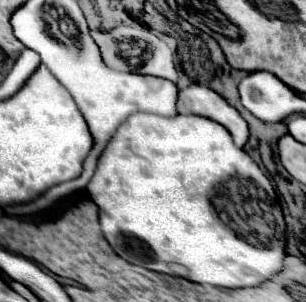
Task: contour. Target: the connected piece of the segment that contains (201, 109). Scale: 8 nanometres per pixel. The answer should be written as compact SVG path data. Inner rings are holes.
M191 85L179 91L177 109L179 113L203 115L225 125L233 135L233 141L237 147L243 147L249 139L249 127L245 119L237 113L237 109L231 107L219 93L215 93L205 85Z

